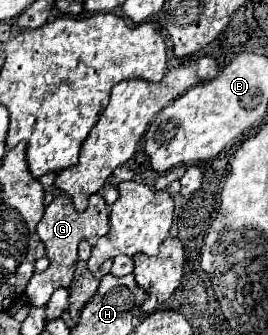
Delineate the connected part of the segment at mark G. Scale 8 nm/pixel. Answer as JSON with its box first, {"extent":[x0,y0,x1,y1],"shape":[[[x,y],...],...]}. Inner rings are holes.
{"extent":[25,193,109,307],"shape":[[[59,193],[47,207],[45,207],[45,215],[37,225],[37,235],[39,239],[45,243],[47,249],[47,259],[49,259],[49,267],[47,271],[33,275],[25,293],[31,299],[33,307],[43,307],[47,305],[51,293],[59,287],[69,287],[73,281],[73,273],[75,273],[75,263],[77,263],[77,247],[83,239],[97,239],[107,235],[109,231],[109,205],[105,203],[101,193],[91,195],[89,199],[89,207],[85,211],[75,211],[71,197]]]}

